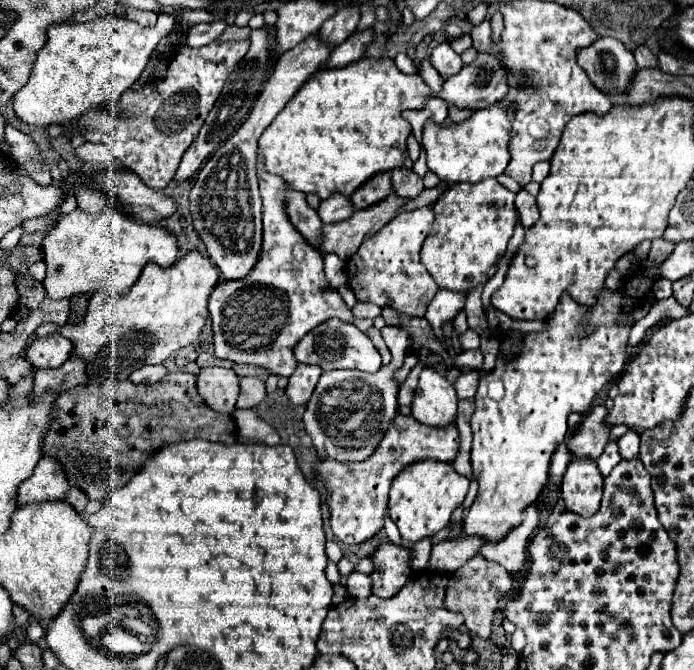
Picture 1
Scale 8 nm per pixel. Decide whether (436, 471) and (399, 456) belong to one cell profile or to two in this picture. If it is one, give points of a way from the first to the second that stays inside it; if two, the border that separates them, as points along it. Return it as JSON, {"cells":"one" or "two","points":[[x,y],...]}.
{"cells":"two","points":[[388,513],[391,484],[406,467],[415,462],[425,460],[452,463]]}

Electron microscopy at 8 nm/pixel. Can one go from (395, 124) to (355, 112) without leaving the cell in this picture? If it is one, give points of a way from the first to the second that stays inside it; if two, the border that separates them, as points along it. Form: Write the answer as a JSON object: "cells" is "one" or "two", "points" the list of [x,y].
{"cells":"one","points":[[384,127],[375,122]]}

